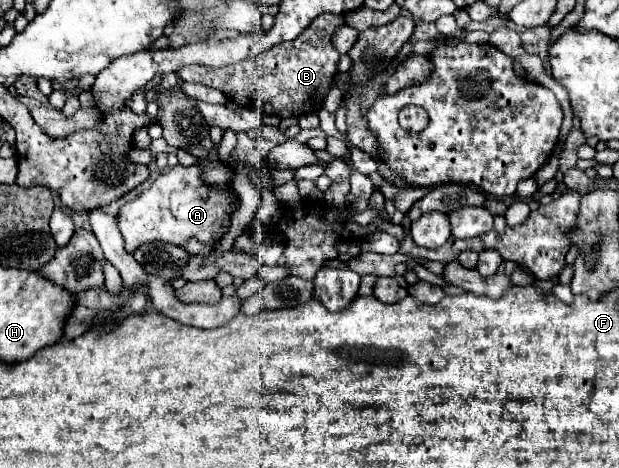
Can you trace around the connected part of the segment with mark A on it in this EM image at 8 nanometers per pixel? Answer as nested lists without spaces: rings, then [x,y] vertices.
[[[200,164],[194,166],[174,166],[166,174],[160,174],[154,184],[144,190],[138,198],[124,204],[116,216],[118,230],[126,242],[126,252],[134,252],[138,246],[154,240],[172,242],[184,246],[186,240],[198,238],[200,242],[212,244],[214,232],[220,232],[220,226],[230,224],[230,214],[238,206],[236,192],[228,186],[208,188],[200,180]]]

